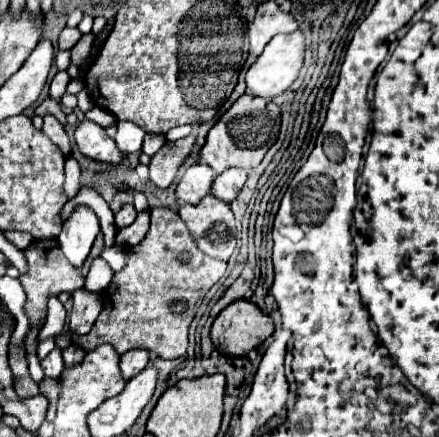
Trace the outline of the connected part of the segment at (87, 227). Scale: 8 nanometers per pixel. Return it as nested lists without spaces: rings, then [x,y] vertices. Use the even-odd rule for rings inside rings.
[[[78,206],[76,212],[72,212],[72,216],[64,222],[64,228],[58,236],[58,244],[72,266],[82,268],[98,232],[98,218],[86,206]]]

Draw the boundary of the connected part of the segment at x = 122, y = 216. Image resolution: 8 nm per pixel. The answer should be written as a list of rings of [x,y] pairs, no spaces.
[[[124,206],[120,212],[116,212],[116,226],[126,228],[136,220],[136,210],[134,206]]]

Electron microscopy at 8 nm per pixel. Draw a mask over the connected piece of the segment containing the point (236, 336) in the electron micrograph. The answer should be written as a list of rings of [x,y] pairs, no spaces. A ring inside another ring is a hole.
[[[236,300],[226,306],[212,324],[212,342],[226,356],[246,356],[250,350],[256,350],[270,334],[274,332],[274,322],[270,316],[262,314],[260,308],[248,300]]]

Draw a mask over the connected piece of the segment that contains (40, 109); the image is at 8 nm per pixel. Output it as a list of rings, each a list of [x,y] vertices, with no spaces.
[[[48,98],[44,100],[36,109],[35,109],[35,115],[44,117],[46,113],[49,113],[56,117],[58,121],[65,126],[67,124],[66,121],[66,115],[62,111],[60,107],[60,103],[58,103],[53,98]]]

